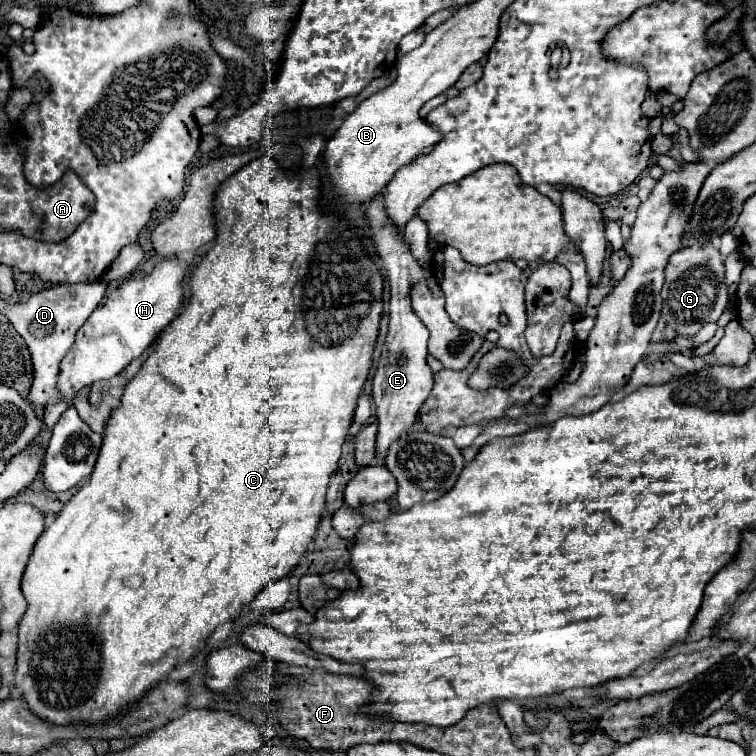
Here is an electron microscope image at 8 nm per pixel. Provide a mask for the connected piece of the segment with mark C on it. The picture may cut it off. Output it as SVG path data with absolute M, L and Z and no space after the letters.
M270 154L250 162L220 186L216 194L216 244L192 272L190 304L172 320L172 326L160 334L156 350L124 388L120 408L116 408L106 424L100 458L90 480L36 540L24 570L22 594L28 602L28 610L18 626L20 642L14 688L18 690L16 696L28 704L34 716L56 726L98 726L124 716L124 712L140 702L158 682L164 682L180 662L192 658L200 642L204 642L218 624L238 618L242 606L250 604L270 582L288 576L308 550L324 510L330 474L338 468L356 400L372 366L384 286L380 268L368 258L366 238L358 234L352 224L344 222L342 216L322 214L318 210L318 196L320 180L316 172L304 172L298 178L290 178Z

